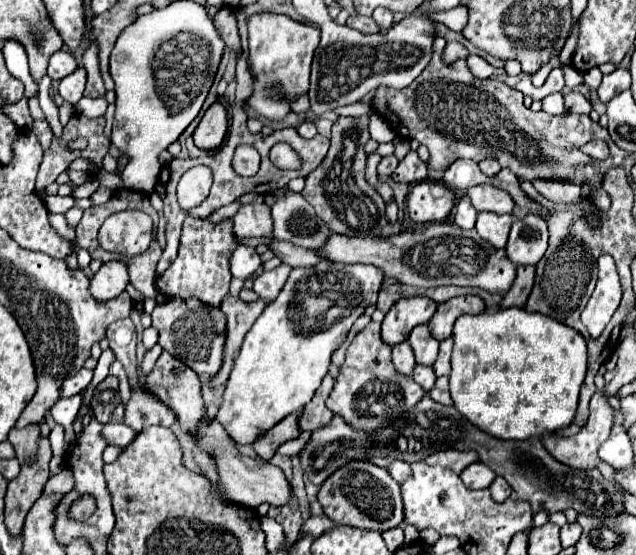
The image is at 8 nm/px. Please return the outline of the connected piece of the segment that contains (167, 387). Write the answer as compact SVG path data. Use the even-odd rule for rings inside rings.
M164 351L158 357L152 373L140 377L140 381L142 381L142 385L146 389L150 389L154 395L158 395L158 399L162 399L168 407L172 407L176 411L178 421L182 423L184 429L192 431L196 427L196 423L204 419L206 409L204 409L204 403L202 403L202 397L200 397L200 389L202 389L200 377L190 367L186 367L182 361L178 361L176 357L172 357L170 353Z

